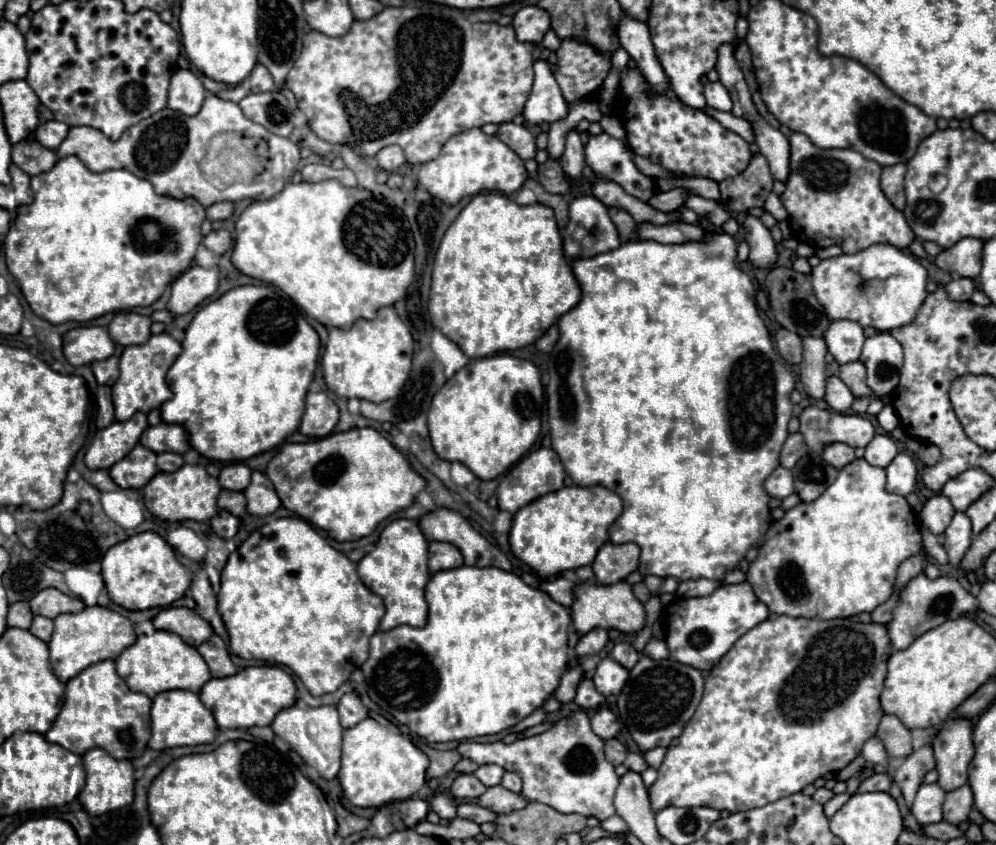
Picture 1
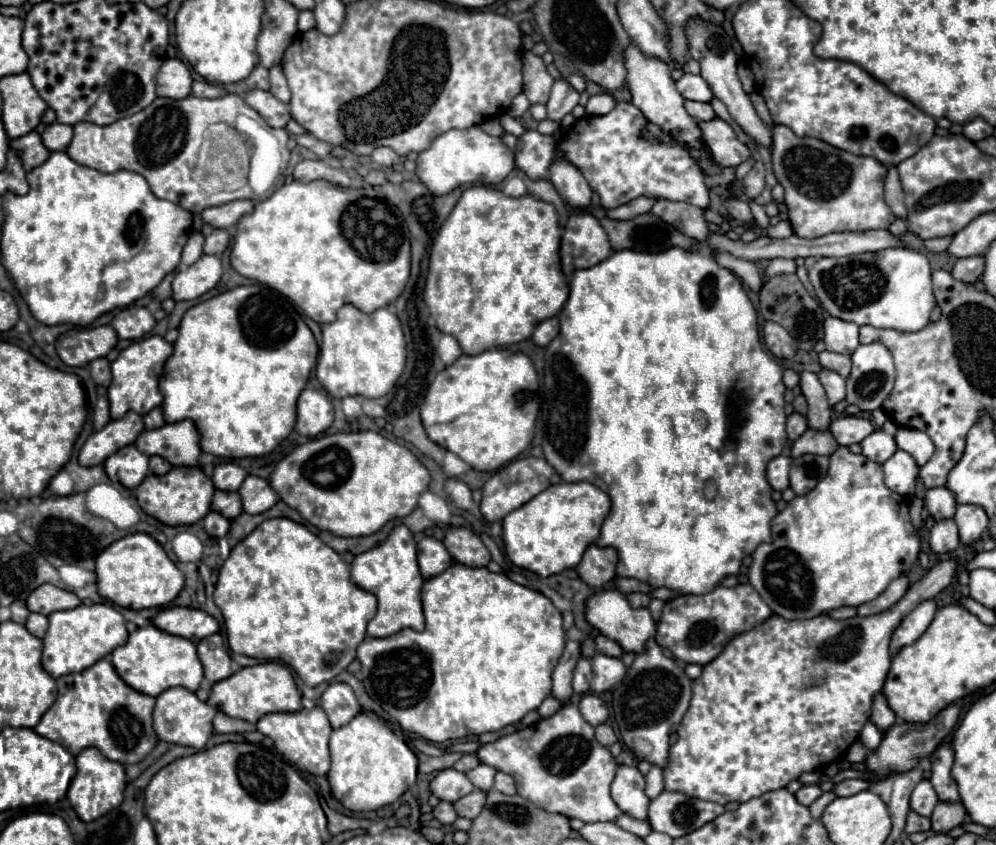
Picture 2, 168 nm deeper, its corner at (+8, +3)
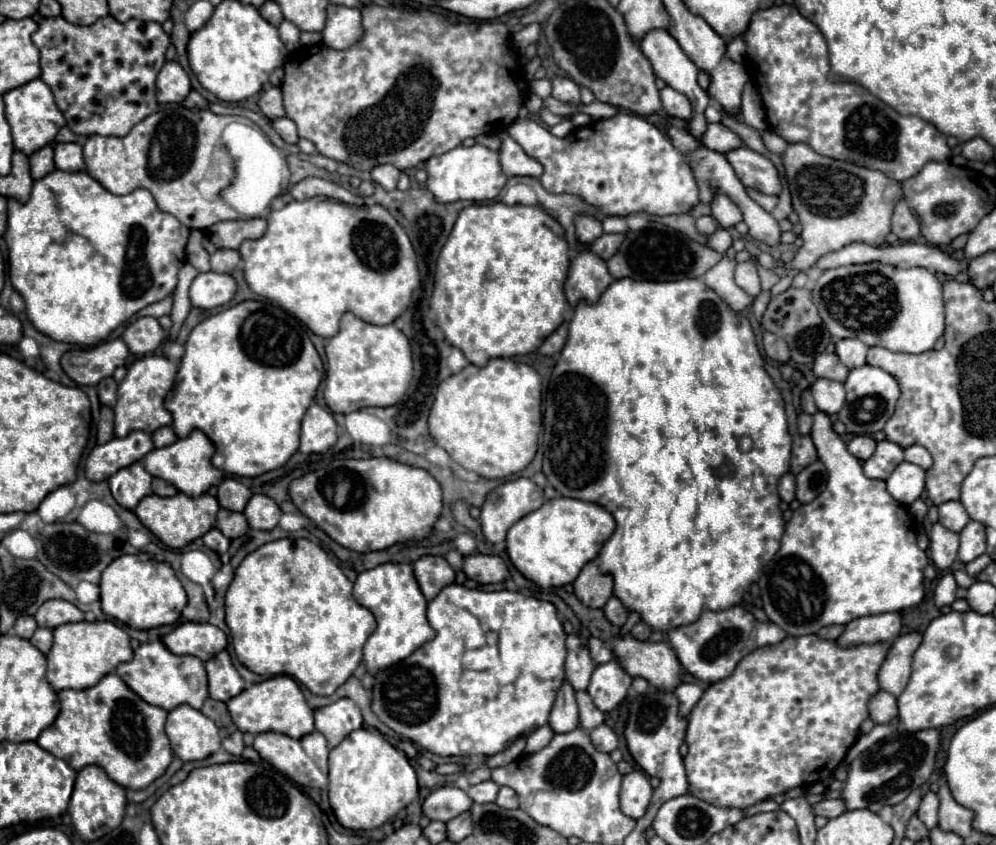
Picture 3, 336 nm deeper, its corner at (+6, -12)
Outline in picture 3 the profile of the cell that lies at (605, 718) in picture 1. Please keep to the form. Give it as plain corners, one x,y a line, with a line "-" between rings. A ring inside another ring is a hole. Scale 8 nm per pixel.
579,691
577,693
577,705
579,705
579,725
585,731
593,731
595,727
599,727
599,725
605,723
605,715
593,705
589,693

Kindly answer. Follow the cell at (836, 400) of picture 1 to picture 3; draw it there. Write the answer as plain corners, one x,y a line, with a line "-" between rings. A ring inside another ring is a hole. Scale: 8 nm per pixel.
817,379
811,385
811,393
815,399
815,405
819,407
819,411
833,415
839,413
841,407
845,405
845,389
841,383
837,381
829,381
829,379

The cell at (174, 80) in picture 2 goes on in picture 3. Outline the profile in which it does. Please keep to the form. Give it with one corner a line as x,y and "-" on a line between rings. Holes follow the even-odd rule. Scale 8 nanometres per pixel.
175,61
165,63
157,77
157,101
159,103
183,103
191,91
189,75

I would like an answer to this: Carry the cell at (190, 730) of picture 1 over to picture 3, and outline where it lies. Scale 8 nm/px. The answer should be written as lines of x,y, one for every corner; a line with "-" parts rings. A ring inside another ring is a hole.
179,705
167,715
165,733
181,761
203,761
221,747
217,725
201,711

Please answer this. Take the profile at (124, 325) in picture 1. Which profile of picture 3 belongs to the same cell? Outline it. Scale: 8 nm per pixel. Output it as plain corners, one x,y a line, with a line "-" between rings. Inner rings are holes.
141,317
141,319
133,321
121,335
121,339
127,343
127,347
133,355
145,355
145,353
155,351
159,347
159,343
163,341
163,337
165,337
165,333
163,333
161,325
157,323
157,319
153,319
153,317

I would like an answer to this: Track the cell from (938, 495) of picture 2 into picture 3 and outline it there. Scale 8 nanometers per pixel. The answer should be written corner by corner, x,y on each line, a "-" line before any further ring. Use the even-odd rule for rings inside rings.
947,501
939,505
939,523
955,533
959,533
967,523
969,515
959,501

